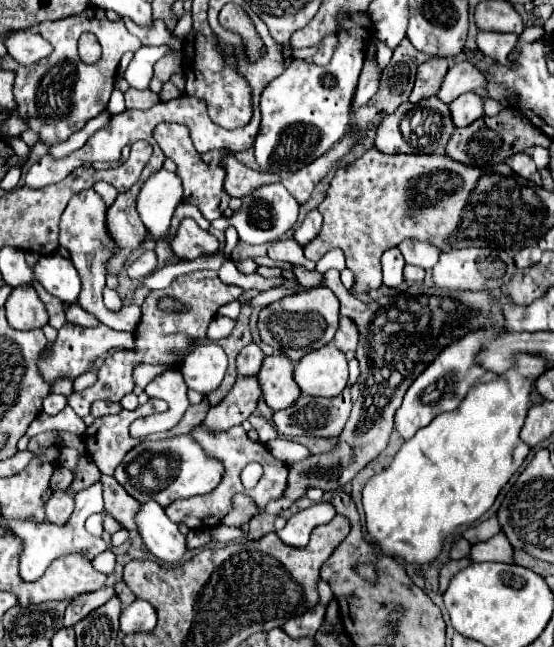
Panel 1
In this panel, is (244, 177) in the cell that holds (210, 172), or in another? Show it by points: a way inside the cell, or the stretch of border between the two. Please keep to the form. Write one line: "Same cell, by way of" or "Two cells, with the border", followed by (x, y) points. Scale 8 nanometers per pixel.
Two cells, with the border (228, 152), (228, 154), (223, 155), (220, 164), (225, 170), (223, 187), (230, 195), (230, 198)

